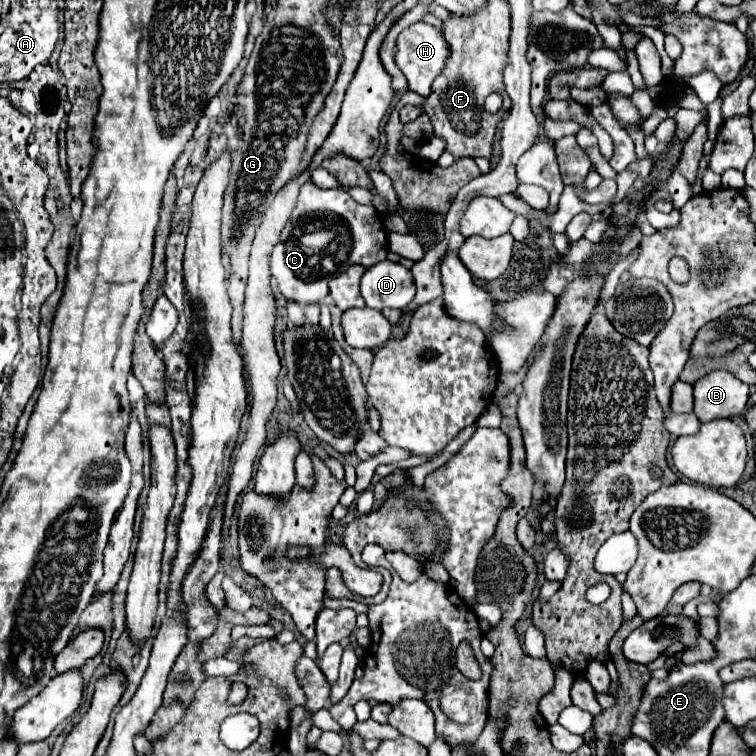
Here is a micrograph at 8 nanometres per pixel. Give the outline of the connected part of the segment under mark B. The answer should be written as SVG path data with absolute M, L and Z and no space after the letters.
M724 370L710 372L694 384L694 414L700 422L740 416L746 410L748 384Z

